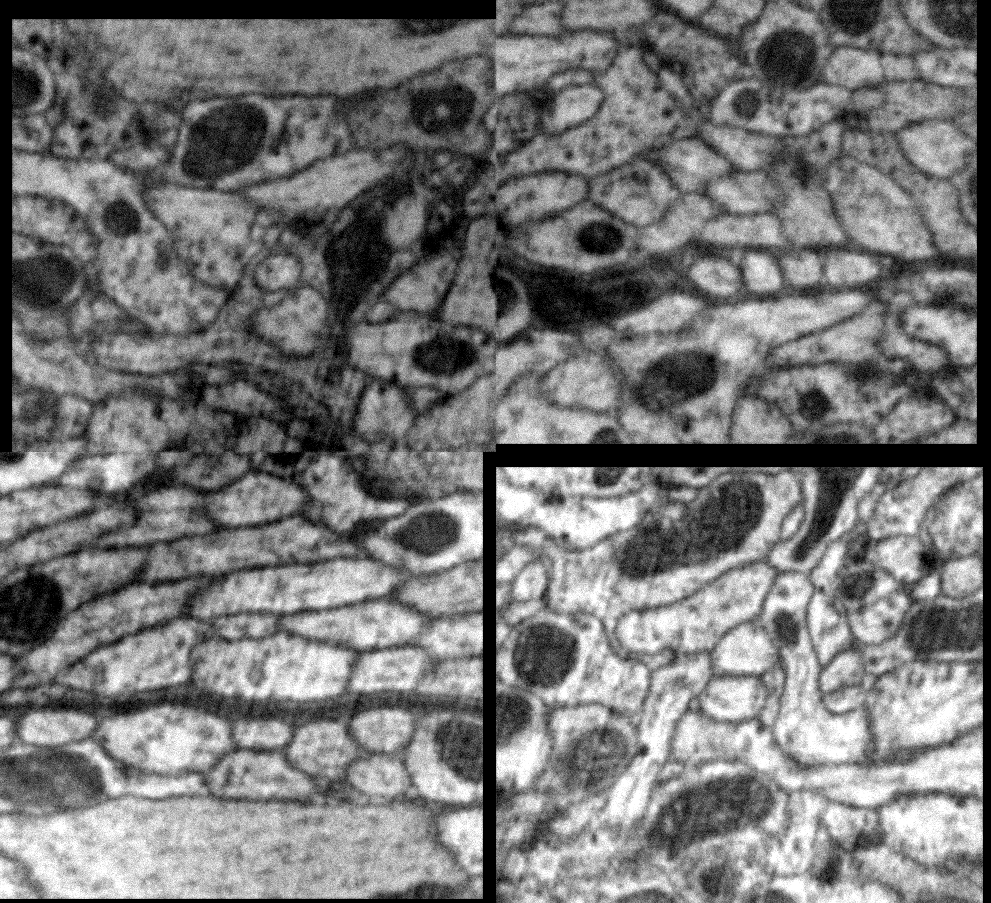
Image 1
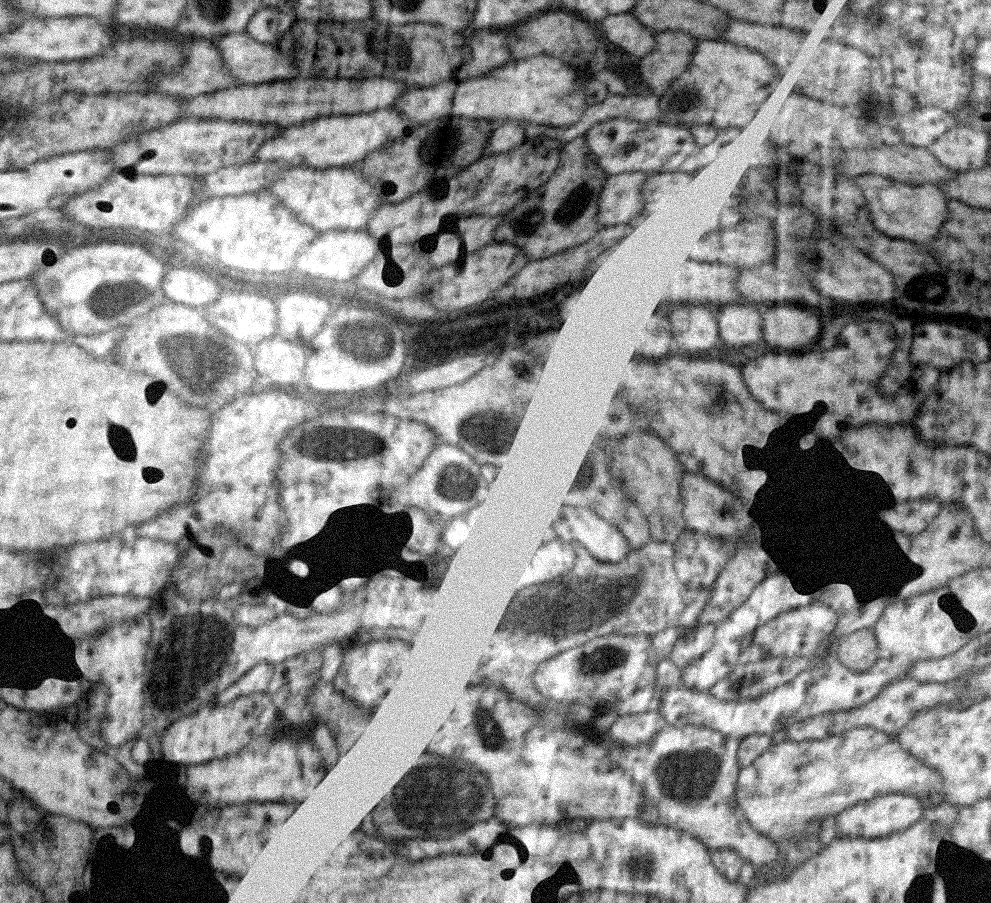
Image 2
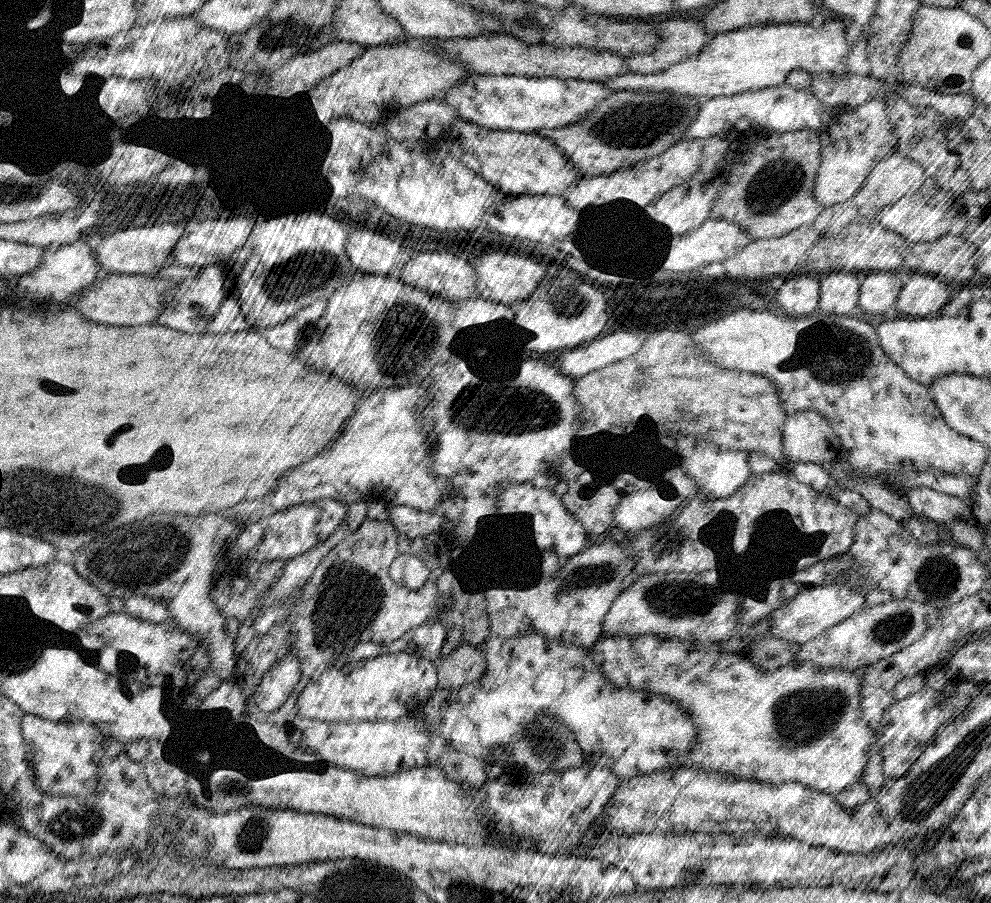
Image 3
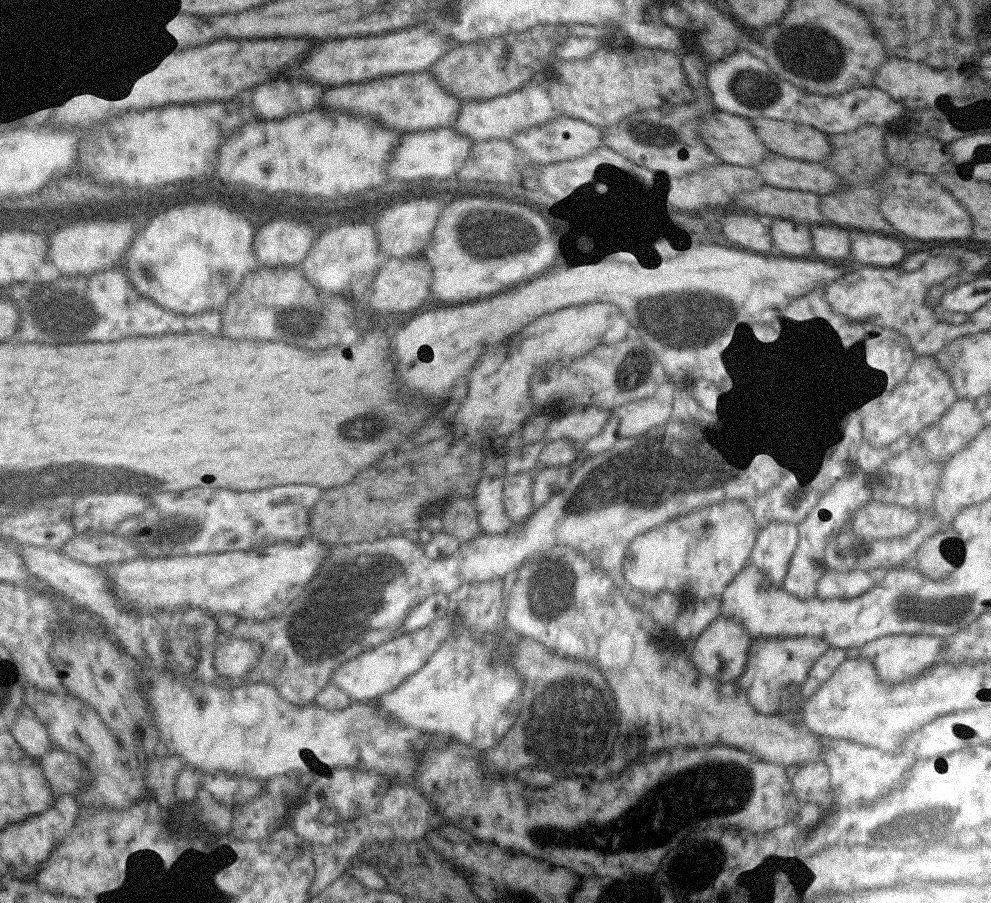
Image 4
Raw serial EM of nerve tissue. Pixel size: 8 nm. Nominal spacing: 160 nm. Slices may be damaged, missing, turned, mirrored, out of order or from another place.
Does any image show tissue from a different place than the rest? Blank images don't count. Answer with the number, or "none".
none

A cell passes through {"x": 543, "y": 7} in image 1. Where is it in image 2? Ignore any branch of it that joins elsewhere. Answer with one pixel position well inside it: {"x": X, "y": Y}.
{"x": 488, "y": 50}

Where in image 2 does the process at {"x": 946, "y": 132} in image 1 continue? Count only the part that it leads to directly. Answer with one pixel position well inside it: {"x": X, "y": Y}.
{"x": 908, "y": 213}

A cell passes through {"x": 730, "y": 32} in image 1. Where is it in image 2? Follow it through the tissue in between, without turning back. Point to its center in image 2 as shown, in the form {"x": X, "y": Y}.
{"x": 669, "y": 60}

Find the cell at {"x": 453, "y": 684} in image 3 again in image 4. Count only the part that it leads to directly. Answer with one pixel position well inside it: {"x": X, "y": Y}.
{"x": 567, "y": 718}

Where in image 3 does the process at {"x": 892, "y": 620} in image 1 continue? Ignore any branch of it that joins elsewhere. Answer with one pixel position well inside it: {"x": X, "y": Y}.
{"x": 878, "y": 632}

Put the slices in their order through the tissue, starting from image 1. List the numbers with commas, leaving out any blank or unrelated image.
1, 4, 2, 3

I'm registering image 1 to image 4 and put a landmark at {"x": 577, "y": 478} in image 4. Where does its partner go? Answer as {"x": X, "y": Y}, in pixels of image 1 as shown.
{"x": 558, "y": 567}

